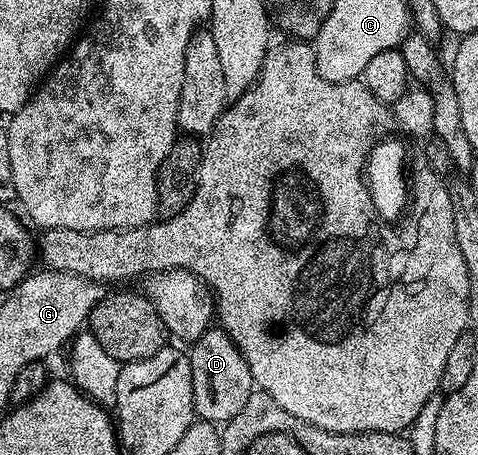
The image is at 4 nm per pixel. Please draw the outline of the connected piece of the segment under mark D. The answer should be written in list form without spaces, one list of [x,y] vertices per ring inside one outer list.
[[[211,327],[191,346],[192,359],[192,408],[201,421],[227,423],[246,407],[246,399],[254,391],[250,367],[238,351],[234,339],[225,329]]]

